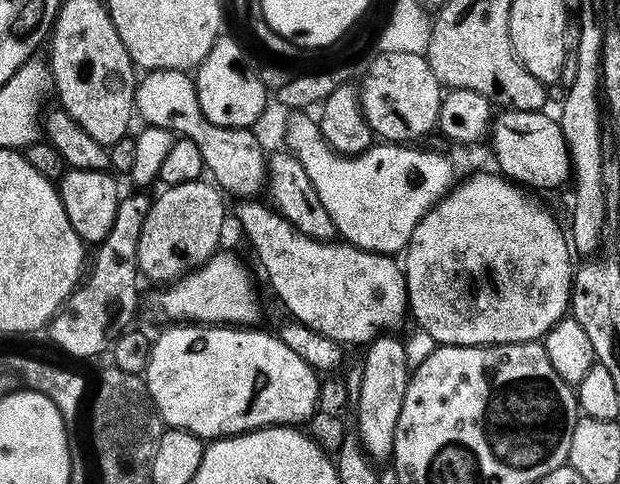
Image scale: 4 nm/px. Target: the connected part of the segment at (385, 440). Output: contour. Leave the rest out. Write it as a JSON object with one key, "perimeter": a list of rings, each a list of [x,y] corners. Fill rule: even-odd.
{"perimeter":[[[382,334],[369,342],[364,349],[363,362],[360,361],[361,381],[359,390],[355,393],[355,435],[361,442],[361,449],[369,455],[370,460],[380,462],[388,461],[393,455],[393,443],[395,442],[395,426],[399,422],[399,410],[403,410],[403,394],[407,394],[411,363],[407,358],[407,350],[404,344],[393,334]]]}

